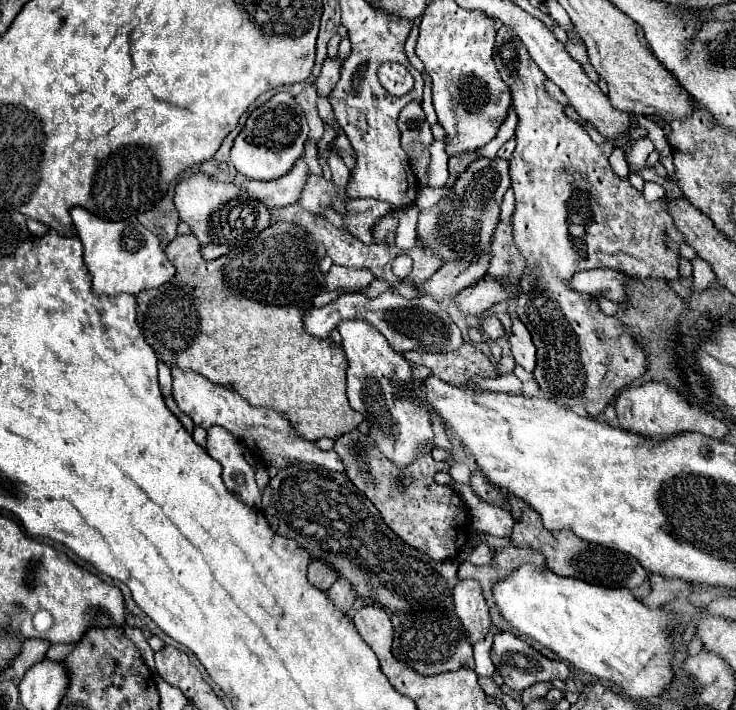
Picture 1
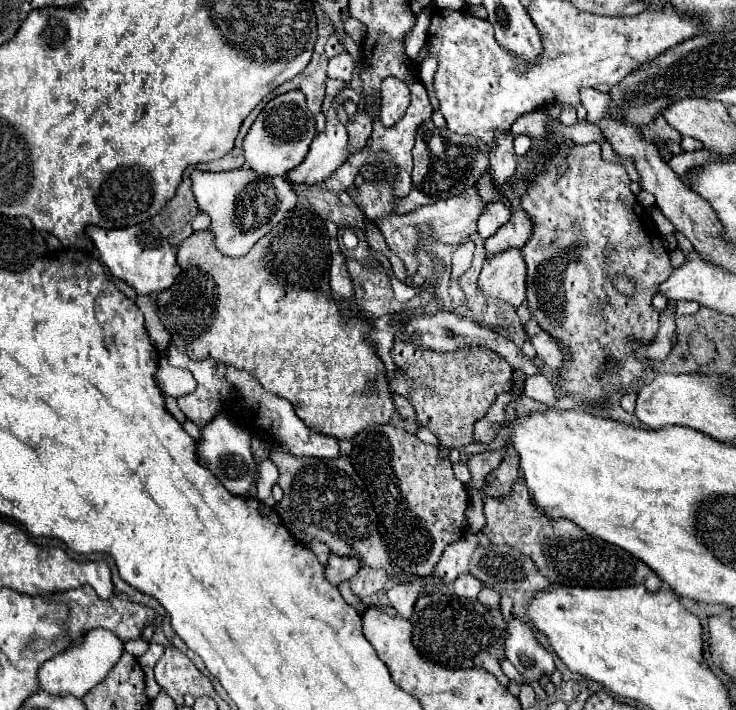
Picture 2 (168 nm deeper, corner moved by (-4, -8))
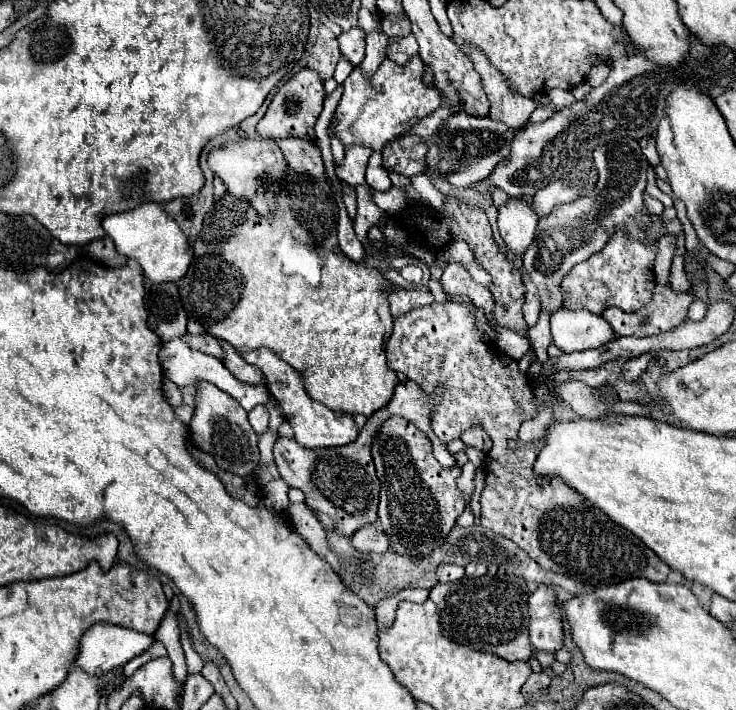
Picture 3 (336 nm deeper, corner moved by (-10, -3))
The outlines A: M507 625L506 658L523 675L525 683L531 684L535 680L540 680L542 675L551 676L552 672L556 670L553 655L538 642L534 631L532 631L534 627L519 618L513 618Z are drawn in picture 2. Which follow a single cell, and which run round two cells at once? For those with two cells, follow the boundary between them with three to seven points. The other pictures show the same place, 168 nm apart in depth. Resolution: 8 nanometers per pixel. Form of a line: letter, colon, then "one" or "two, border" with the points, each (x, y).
A: one

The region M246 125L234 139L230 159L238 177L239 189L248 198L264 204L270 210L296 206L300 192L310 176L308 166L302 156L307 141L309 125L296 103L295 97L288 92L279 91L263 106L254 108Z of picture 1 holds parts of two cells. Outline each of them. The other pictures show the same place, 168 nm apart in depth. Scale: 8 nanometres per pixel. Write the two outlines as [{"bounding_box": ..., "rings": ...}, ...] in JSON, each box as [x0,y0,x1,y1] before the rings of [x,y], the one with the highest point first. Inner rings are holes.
[{"bounding_box":[230,91,309,181],"rings":[[[279,91],[263,106],[254,108],[246,125],[234,139],[230,159],[238,177],[258,181],[272,181],[292,170],[296,161],[303,156],[309,125],[296,103],[295,97],[288,92]]]},{"bounding_box":[238,157,310,210],"rings":[[[301,157],[289,173],[278,179],[258,181],[245,178],[240,179],[238,184],[239,189],[248,198],[255,199],[257,203],[264,204],[270,210],[275,210],[296,206],[308,176],[310,176],[308,166]]]}]

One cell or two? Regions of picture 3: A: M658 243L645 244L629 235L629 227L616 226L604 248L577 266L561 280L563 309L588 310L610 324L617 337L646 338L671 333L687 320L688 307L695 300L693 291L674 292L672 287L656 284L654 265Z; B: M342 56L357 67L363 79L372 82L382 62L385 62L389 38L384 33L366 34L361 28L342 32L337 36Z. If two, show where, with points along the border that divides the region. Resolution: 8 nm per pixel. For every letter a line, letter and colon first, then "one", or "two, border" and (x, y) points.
A: two, border (656, 284), (649, 303), (642, 309), (628, 313), (611, 306), (607, 307), (602, 314)
B: two, border (367, 34), (364, 37), (364, 57), (358, 67)

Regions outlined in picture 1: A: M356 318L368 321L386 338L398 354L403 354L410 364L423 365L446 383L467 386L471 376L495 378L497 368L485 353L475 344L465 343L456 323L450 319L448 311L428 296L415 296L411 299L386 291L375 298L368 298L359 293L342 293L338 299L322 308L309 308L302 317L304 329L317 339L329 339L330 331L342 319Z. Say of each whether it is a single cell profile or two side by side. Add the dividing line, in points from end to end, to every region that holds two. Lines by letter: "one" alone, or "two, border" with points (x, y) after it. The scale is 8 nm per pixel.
A: two, border (464, 343), (449, 351), (430, 352), (416, 349), (406, 350), (402, 353)

